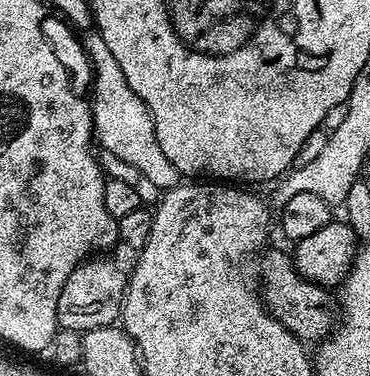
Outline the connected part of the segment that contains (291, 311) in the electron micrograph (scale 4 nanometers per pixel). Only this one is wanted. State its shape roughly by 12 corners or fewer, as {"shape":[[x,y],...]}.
{"shape":[[288,251],[261,260],[265,309],[303,342],[339,320],[334,293],[303,278]]}

